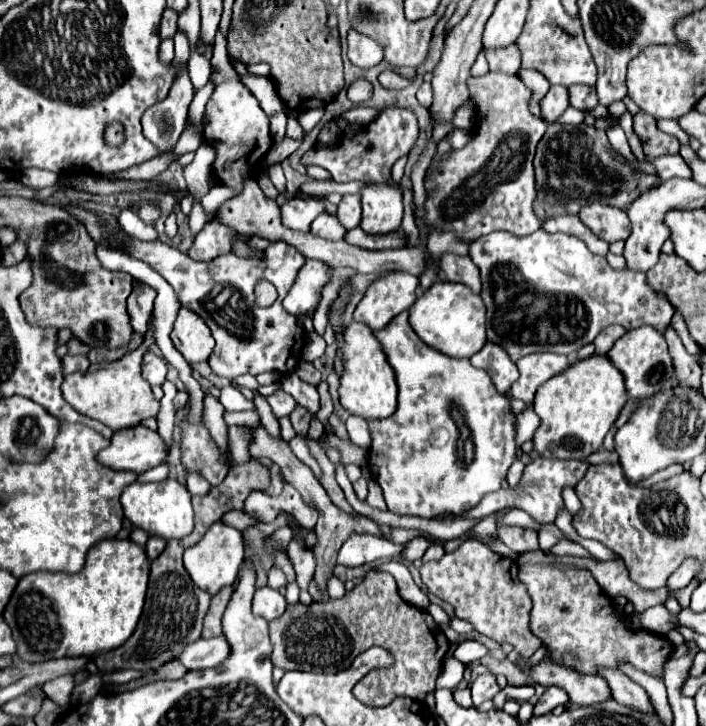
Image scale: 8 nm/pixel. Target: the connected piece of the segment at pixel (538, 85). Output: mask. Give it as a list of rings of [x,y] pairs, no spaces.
[[[521,69],[519,79],[531,89],[531,99],[529,99],[529,111],[531,111],[531,115],[543,119],[543,115],[541,115],[541,105],[539,105],[539,103],[541,103],[543,95],[545,95],[550,88],[549,81],[547,81],[545,77],[541,77],[541,75],[539,75],[537,71],[533,71],[533,69]]]

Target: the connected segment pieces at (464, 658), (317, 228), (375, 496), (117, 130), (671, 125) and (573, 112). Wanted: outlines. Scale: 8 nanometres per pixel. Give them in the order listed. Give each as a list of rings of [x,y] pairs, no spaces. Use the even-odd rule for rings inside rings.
[[[465,641],[457,647],[455,651],[455,657],[461,661],[461,663],[473,663],[473,661],[479,661],[481,657],[487,655],[487,647],[477,643],[477,641]]]
[[[323,211],[315,219],[315,223],[311,225],[311,231],[313,231],[313,235],[325,237],[325,239],[343,239],[345,237],[345,227],[341,227],[337,217],[327,211]]]
[[[373,478],[368,481],[368,495],[366,502],[372,507],[387,510],[387,505],[385,503],[382,490]]]
[[[109,123],[105,127],[105,141],[109,145],[121,145],[125,141],[125,133],[123,133],[123,125],[121,123]]]
[[[661,121],[659,127],[661,127],[661,131],[669,133],[669,135],[675,135],[675,137],[681,141],[681,145],[689,143],[689,135],[687,135],[687,133],[685,133],[685,131],[675,123],[675,121]]]
[[[569,107],[569,109],[567,109],[559,119],[555,119],[553,123],[581,123],[581,121],[583,121],[583,117],[585,117],[585,113],[583,113],[583,111]]]

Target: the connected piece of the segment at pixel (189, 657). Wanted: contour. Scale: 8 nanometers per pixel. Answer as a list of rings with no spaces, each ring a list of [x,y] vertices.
[[[221,635],[213,639],[199,639],[187,645],[179,655],[179,661],[187,669],[207,669],[221,665],[225,661],[225,655],[229,655],[229,643]]]

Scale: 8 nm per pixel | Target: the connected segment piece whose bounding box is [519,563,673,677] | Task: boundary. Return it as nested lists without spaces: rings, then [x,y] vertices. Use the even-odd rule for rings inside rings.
[[[519,565],[519,579],[527,585],[533,599],[531,609],[531,631],[549,647],[549,657],[557,663],[565,663],[577,671],[597,673],[597,667],[617,667],[619,661],[629,661],[633,667],[643,669],[651,675],[661,677],[661,667],[669,659],[671,643],[661,635],[651,635],[647,631],[631,633],[625,623],[625,615],[617,613],[609,595],[603,593],[599,583],[593,579],[591,571],[573,565]]]

